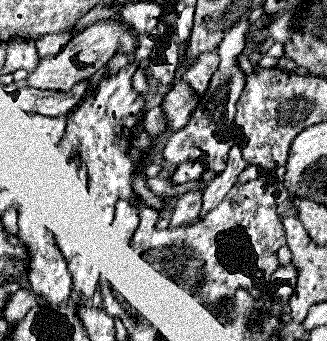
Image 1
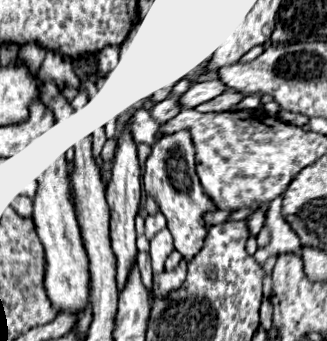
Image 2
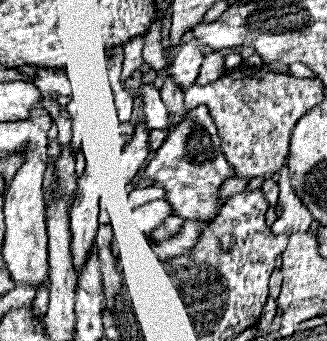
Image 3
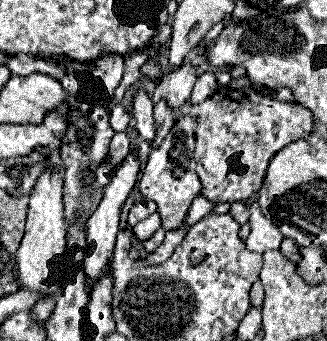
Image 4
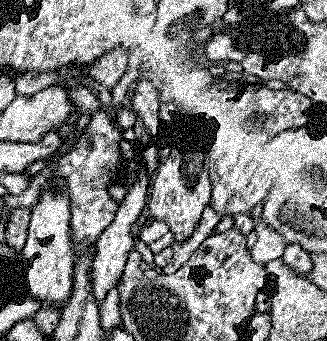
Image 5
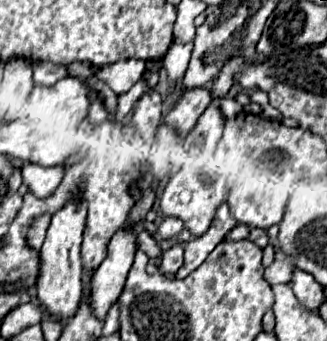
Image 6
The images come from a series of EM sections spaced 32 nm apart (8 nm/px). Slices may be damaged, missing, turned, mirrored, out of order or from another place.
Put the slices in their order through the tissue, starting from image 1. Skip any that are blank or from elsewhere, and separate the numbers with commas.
1, 6, 5, 4, 3, 2

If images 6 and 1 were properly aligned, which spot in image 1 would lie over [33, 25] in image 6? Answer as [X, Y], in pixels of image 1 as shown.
[29, 5]

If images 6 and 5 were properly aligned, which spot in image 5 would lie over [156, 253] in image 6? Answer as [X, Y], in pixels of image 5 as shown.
[147, 251]

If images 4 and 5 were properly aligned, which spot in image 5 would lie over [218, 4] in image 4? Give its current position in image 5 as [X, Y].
[209, 4]

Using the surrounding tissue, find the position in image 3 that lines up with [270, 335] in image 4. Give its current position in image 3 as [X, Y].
[286, 319]

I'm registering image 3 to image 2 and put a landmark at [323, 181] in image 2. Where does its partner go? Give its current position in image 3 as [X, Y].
[321, 139]

